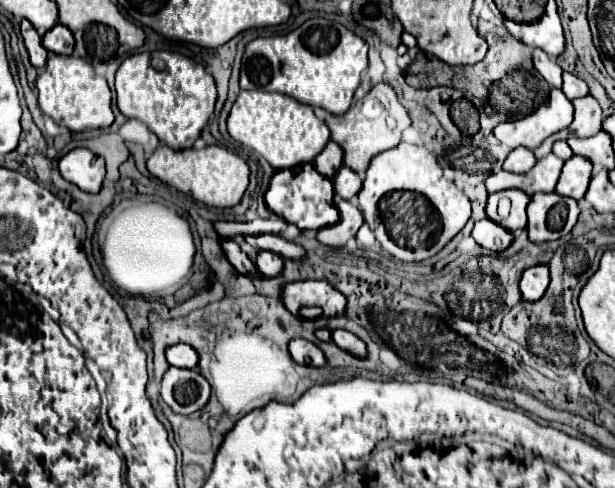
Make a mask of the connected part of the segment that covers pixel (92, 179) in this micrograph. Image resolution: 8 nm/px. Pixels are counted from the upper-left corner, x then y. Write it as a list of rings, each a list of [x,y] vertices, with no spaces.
[[[73,149],[59,161],[61,175],[87,193],[99,193],[105,179],[105,161],[89,149]]]

